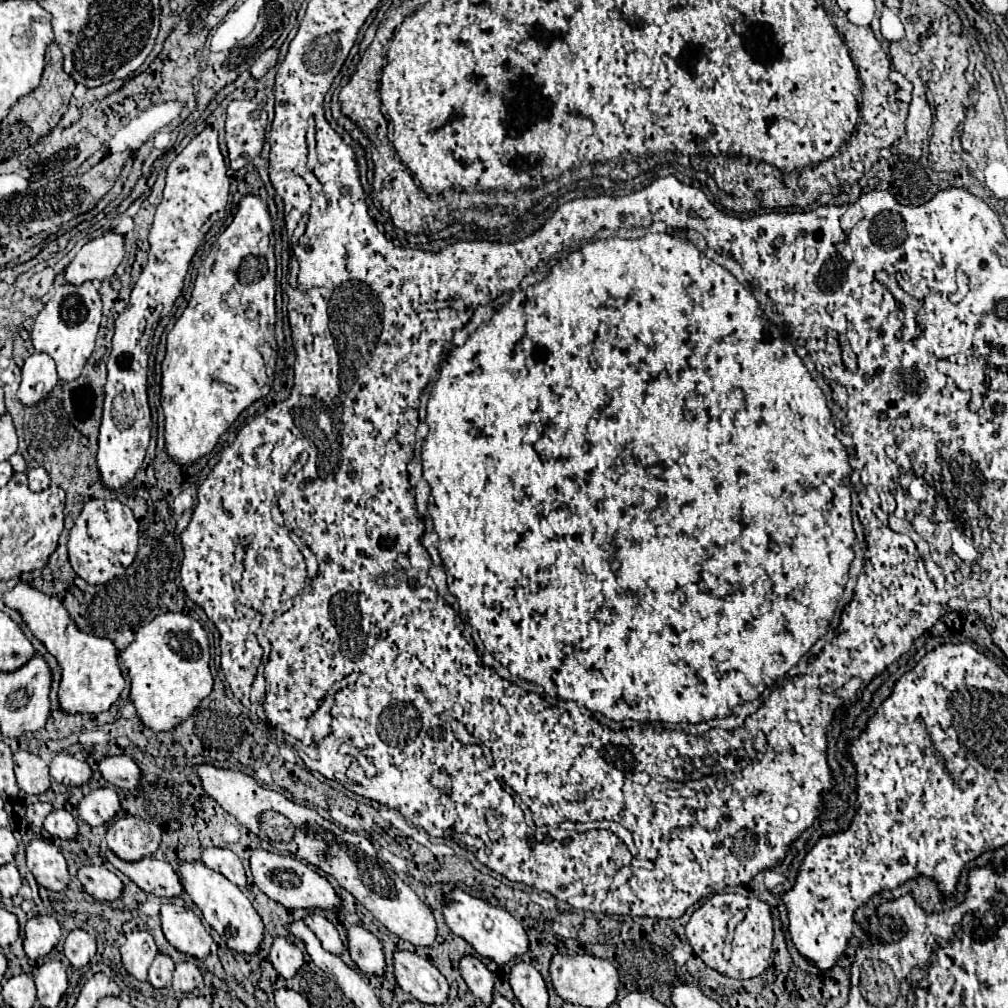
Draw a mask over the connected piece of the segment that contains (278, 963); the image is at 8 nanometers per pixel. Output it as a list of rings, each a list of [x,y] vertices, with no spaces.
[[[275,937],[273,945],[269,949],[269,961],[273,963],[273,967],[279,975],[283,975],[285,979],[291,979],[303,965],[303,953],[289,939]]]

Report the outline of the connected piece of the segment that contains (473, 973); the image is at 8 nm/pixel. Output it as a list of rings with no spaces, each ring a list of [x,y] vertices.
[[[463,955],[459,961],[459,971],[461,977],[465,979],[469,991],[479,997],[485,1005],[491,1003],[493,997],[493,983],[495,983],[495,975],[487,969],[487,965],[477,959],[475,955]]]

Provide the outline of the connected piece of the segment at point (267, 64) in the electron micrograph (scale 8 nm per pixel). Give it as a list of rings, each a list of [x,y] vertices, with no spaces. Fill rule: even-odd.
[[[269,47],[269,49],[263,51],[263,53],[255,59],[255,63],[251,65],[251,75],[253,75],[255,79],[261,79],[271,67],[277,65],[277,59],[279,59],[279,49],[277,49],[277,47]]]

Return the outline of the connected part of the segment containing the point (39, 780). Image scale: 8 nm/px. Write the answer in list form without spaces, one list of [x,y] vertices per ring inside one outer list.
[[[17,751],[13,753],[13,759],[15,759],[17,785],[23,793],[39,795],[49,789],[51,785],[49,767],[39,755],[33,755],[29,751]]]

